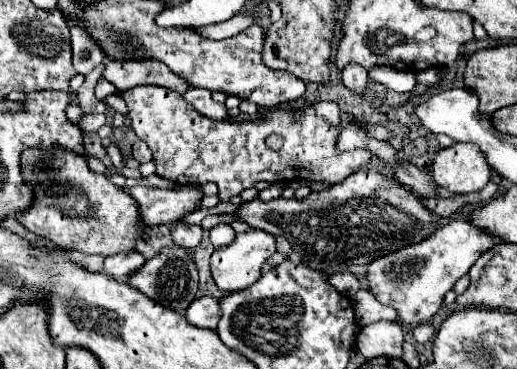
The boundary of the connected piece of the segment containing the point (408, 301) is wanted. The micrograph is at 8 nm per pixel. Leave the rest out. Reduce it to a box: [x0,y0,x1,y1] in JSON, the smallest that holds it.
[366,219,496,325]

